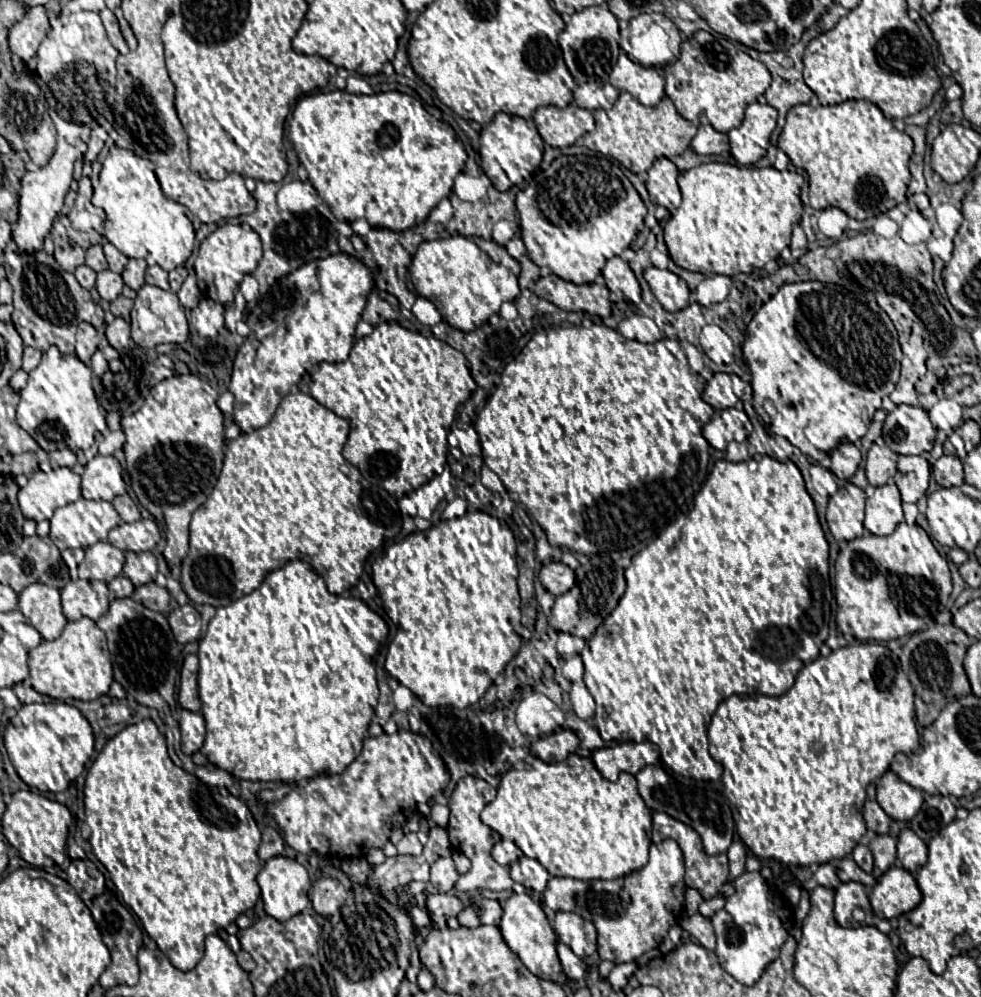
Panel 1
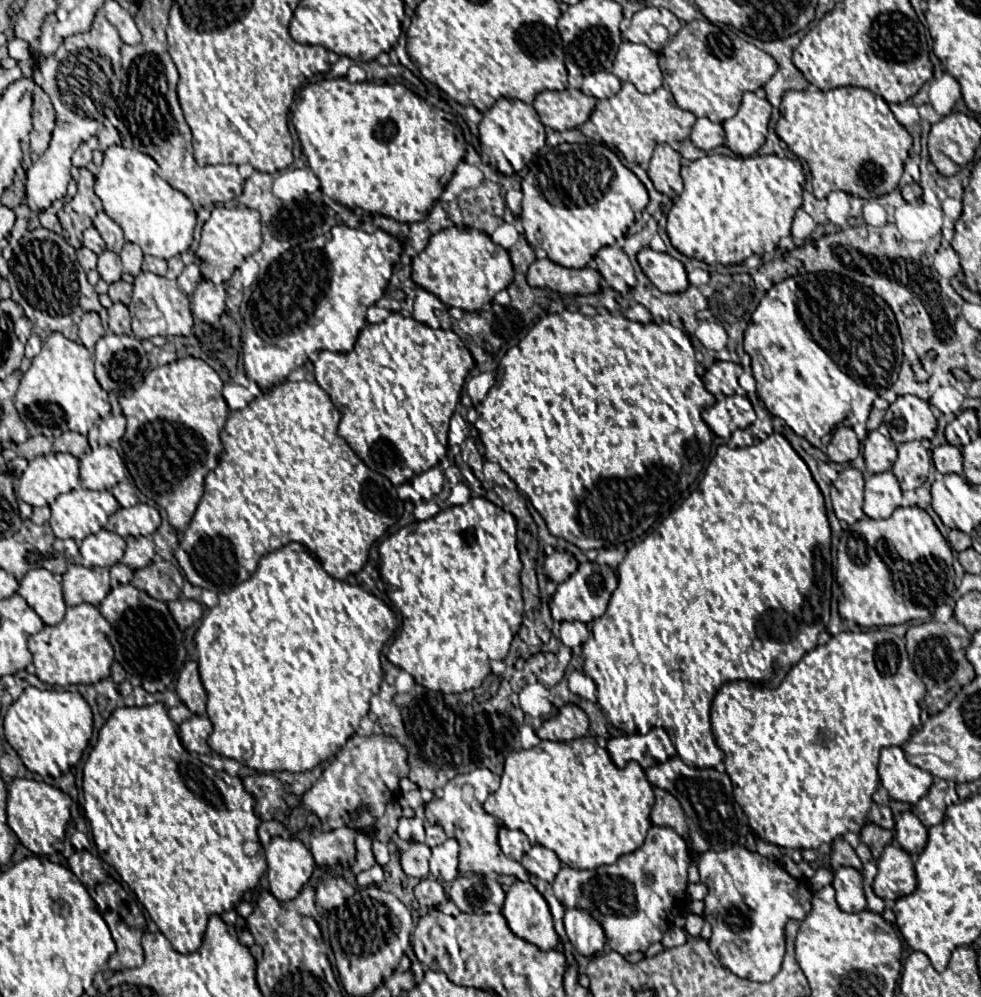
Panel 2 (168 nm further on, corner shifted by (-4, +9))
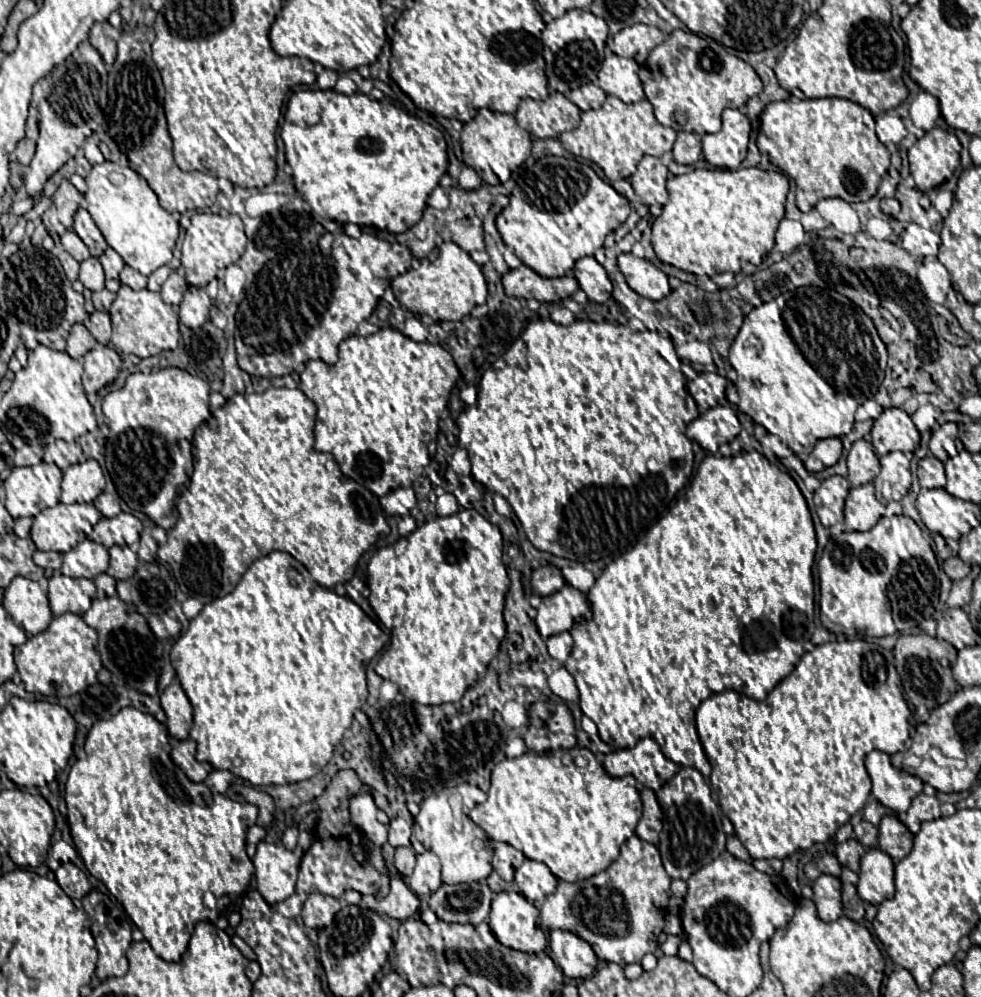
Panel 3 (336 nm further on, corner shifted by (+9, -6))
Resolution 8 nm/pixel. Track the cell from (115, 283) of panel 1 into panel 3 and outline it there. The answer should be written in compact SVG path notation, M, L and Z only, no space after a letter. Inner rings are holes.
M90 257L90 259L82 261L80 263L80 277L78 279L90 291L102 291L104 289L104 271L102 271L100 261L96 257Z

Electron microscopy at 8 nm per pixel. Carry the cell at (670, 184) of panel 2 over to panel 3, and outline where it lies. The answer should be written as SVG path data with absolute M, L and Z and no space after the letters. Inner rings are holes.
M646 155L638 163L638 171L632 175L632 187L638 197L650 195L656 203L664 205L668 201L666 177L668 177L668 169L662 165L662 161Z

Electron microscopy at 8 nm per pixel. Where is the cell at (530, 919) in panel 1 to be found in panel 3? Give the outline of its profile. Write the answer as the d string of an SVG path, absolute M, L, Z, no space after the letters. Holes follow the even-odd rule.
M502 891L492 901L490 929L496 939L524 953L542 953L548 945L544 931L540 929L538 909L526 901L524 895L514 891Z

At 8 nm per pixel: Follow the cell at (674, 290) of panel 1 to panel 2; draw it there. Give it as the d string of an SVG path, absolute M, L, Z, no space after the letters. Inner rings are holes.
M643 248L637 254L637 262L645 276L661 290L667 294L673 292L683 292L689 286L687 272L679 260L665 252L655 252L651 248Z

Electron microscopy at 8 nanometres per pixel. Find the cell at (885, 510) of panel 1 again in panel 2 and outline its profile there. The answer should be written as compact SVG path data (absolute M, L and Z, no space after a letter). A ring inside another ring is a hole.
M893 472L873 474L865 482L865 504L863 512L869 518L887 518L895 508L901 506L901 488Z

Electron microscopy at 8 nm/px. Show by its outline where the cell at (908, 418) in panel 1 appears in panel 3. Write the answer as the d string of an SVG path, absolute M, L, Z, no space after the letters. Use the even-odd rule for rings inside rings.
M884 409L884 413L874 421L870 435L878 455L890 451L910 453L920 445L920 433L904 409Z

